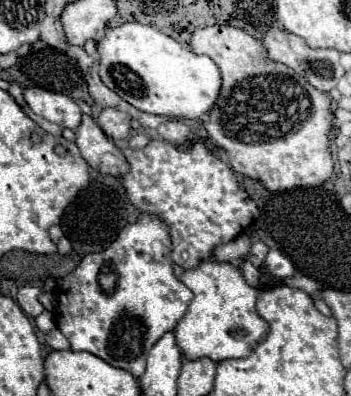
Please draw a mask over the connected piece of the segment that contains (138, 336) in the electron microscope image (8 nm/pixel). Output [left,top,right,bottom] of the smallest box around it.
[56,213,192,377]

